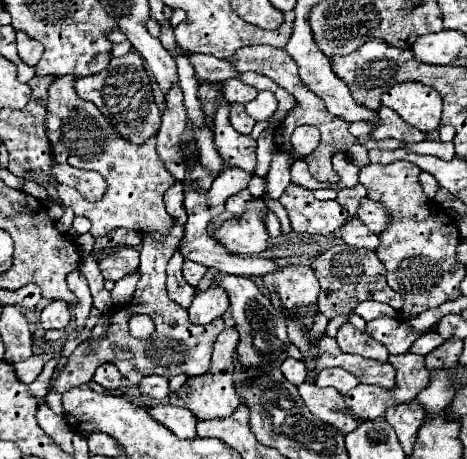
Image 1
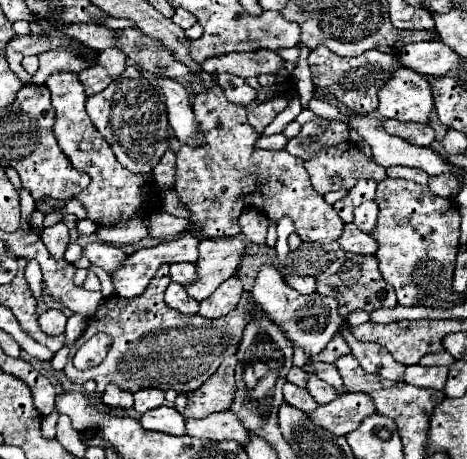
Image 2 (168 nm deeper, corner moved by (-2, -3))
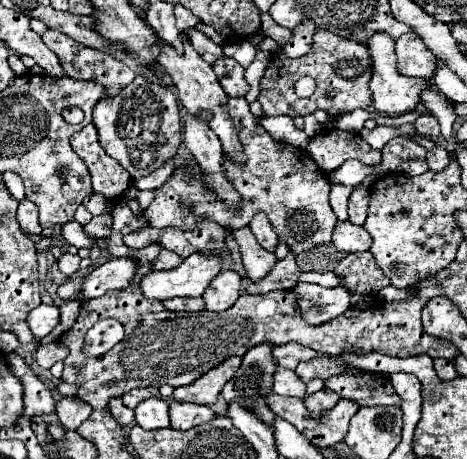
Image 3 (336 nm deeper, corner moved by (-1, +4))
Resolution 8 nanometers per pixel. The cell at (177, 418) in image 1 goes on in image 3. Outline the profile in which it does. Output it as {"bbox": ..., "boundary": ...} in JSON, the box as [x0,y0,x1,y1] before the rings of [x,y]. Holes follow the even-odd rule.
{"bbox":[135,397,169,429],"boundary":[[[153,397],[141,405],[135,407],[135,421],[139,427],[143,429],[161,429],[161,427],[169,427],[169,411],[167,411],[169,403],[165,399]]]}

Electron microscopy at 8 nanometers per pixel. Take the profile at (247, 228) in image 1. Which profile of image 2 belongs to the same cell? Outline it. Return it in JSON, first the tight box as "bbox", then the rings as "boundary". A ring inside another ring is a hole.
{"bbox":[186,238,246,302],"boundary":[[[204,238],[200,242],[200,260],[196,262],[198,280],[186,288],[186,292],[202,302],[208,298],[224,280],[234,276],[240,260],[244,258],[246,244],[238,238]]]}

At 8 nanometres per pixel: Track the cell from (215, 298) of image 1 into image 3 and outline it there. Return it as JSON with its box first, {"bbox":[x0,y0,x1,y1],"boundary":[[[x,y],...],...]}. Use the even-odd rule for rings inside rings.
{"bbox":[203,271,239,313],"boundary":[[[219,271],[203,295],[207,309],[215,313],[233,307],[237,297],[239,297],[239,275],[235,271]]]}

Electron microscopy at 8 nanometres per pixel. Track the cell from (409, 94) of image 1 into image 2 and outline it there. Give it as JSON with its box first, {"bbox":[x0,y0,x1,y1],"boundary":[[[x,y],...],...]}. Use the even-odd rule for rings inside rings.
{"bbox":[378,68,432,124],"boundary":[[[408,68],[392,74],[386,86],[378,92],[378,112],[382,118],[396,118],[404,122],[428,124],[432,116],[432,92],[428,80]]]}

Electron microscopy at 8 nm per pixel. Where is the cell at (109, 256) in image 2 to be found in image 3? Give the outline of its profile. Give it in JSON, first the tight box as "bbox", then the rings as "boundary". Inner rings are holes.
{"bbox":[61,221,95,249],"boundary":[[[77,221],[65,223],[65,225],[61,227],[61,235],[63,235],[63,239],[65,239],[69,245],[75,245],[77,249],[81,249],[81,247],[89,249],[91,245],[95,245],[95,241],[85,235],[83,227],[81,227]]]}

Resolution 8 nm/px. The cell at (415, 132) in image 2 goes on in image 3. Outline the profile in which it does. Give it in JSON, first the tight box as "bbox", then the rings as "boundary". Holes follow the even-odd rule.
{"bbox":[415,115,441,137],"boundary":[[[421,115],[415,121],[415,129],[419,135],[423,137],[439,137],[441,129],[439,129],[439,121],[433,115]]]}

